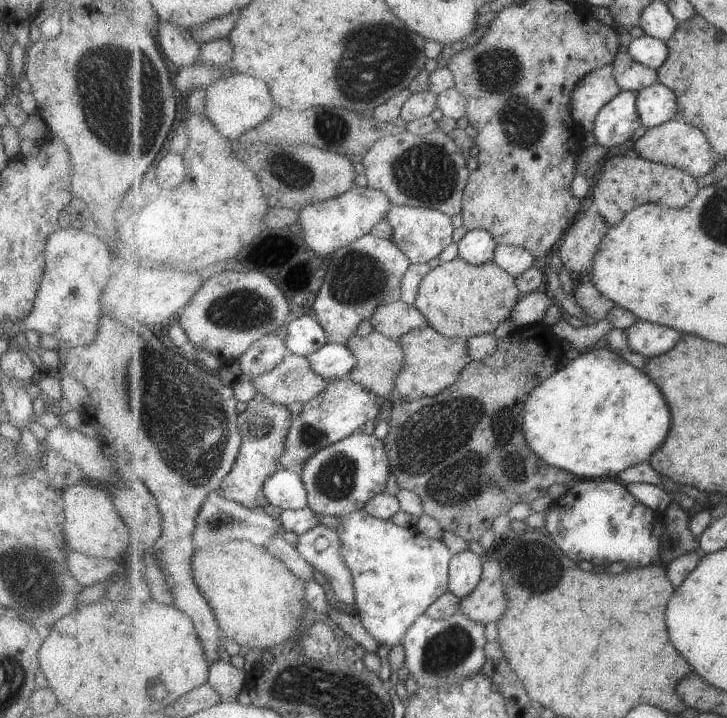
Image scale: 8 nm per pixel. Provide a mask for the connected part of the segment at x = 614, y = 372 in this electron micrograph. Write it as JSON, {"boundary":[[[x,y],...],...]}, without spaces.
{"boundary":[[[597,348],[580,352],[580,355],[570,360],[561,370],[557,370],[553,376],[550,376],[535,388],[523,408],[523,434],[527,438],[527,444],[531,446],[531,450],[535,450],[535,454],[545,460],[549,466],[557,466],[557,468],[563,468],[565,472],[571,472],[571,475],[575,474],[578,479],[583,478],[617,478],[618,474],[621,474],[624,470],[627,470],[630,466],[637,466],[637,464],[647,463],[647,457],[650,460],[652,456],[657,452],[657,448],[663,444],[663,440],[667,438],[669,430],[671,430],[671,412],[669,412],[669,406],[661,394],[661,390],[657,388],[657,384],[647,376],[647,373],[643,369],[635,368],[631,366],[629,362],[626,362],[621,355],[615,354],[613,350],[607,348]]]}

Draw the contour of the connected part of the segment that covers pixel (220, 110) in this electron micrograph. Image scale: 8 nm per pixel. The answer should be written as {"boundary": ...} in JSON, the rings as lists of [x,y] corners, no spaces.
{"boundary":[[[239,72],[217,80],[215,84],[206,88],[206,92],[208,117],[217,126],[219,132],[230,140],[240,141],[243,134],[250,131],[251,128],[257,128],[259,124],[263,124],[271,112],[278,107],[273,100],[271,86],[267,86],[265,80],[259,80],[259,78],[253,78],[253,75],[244,75]]]}

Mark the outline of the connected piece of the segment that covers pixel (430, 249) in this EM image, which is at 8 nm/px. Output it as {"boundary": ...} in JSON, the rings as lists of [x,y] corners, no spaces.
{"boundary":[[[393,205],[387,219],[394,230],[392,240],[406,252],[413,263],[427,263],[437,258],[453,242],[455,226],[451,216],[445,212],[423,207]]]}

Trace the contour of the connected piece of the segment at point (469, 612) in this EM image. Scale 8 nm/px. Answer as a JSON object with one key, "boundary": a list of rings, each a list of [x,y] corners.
{"boundary":[[[486,559],[481,584],[467,598],[461,599],[460,611],[481,624],[498,623],[507,612],[509,600],[503,582],[503,566],[497,560]]]}

